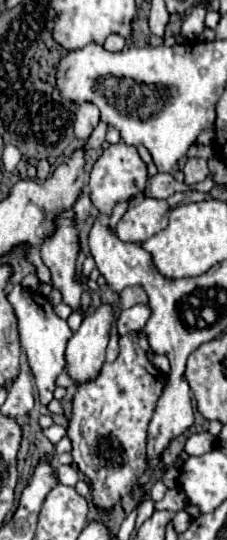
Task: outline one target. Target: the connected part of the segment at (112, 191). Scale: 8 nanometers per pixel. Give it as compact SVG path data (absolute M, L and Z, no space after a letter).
M114 144L108 150L102 152L102 156L96 160L92 172L90 172L90 198L92 204L100 210L100 214L110 216L112 208L120 202L120 200L128 200L134 194L140 194L146 188L146 180L148 180L148 170L146 164L142 162L142 158L138 156L134 146L126 146L126 144Z

